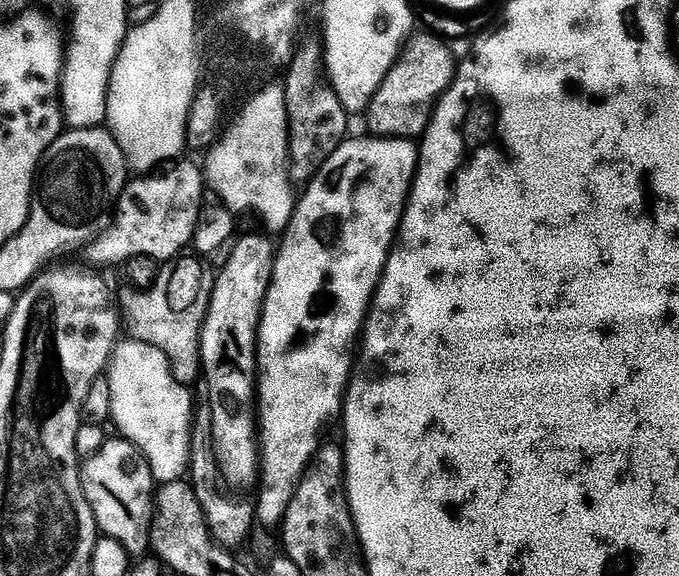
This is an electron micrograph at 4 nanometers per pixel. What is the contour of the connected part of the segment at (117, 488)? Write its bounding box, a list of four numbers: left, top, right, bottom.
[80,438,158,557]

